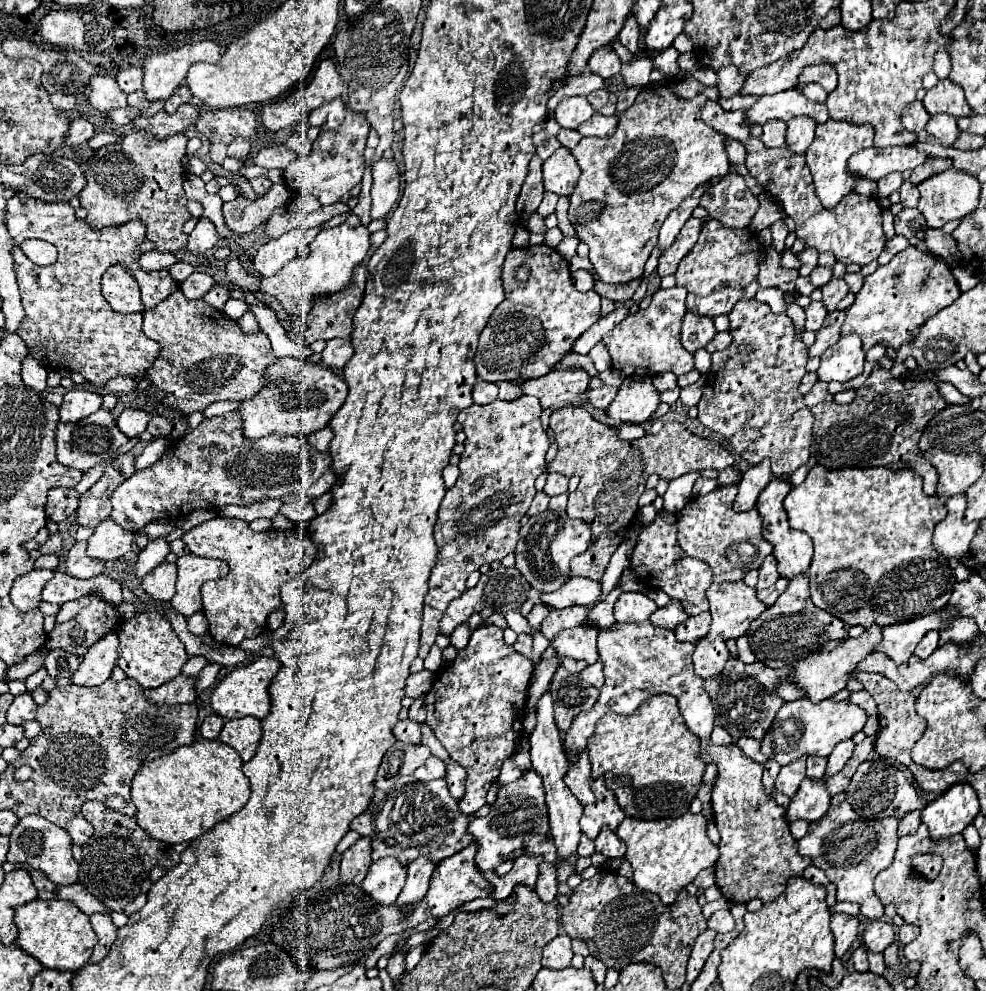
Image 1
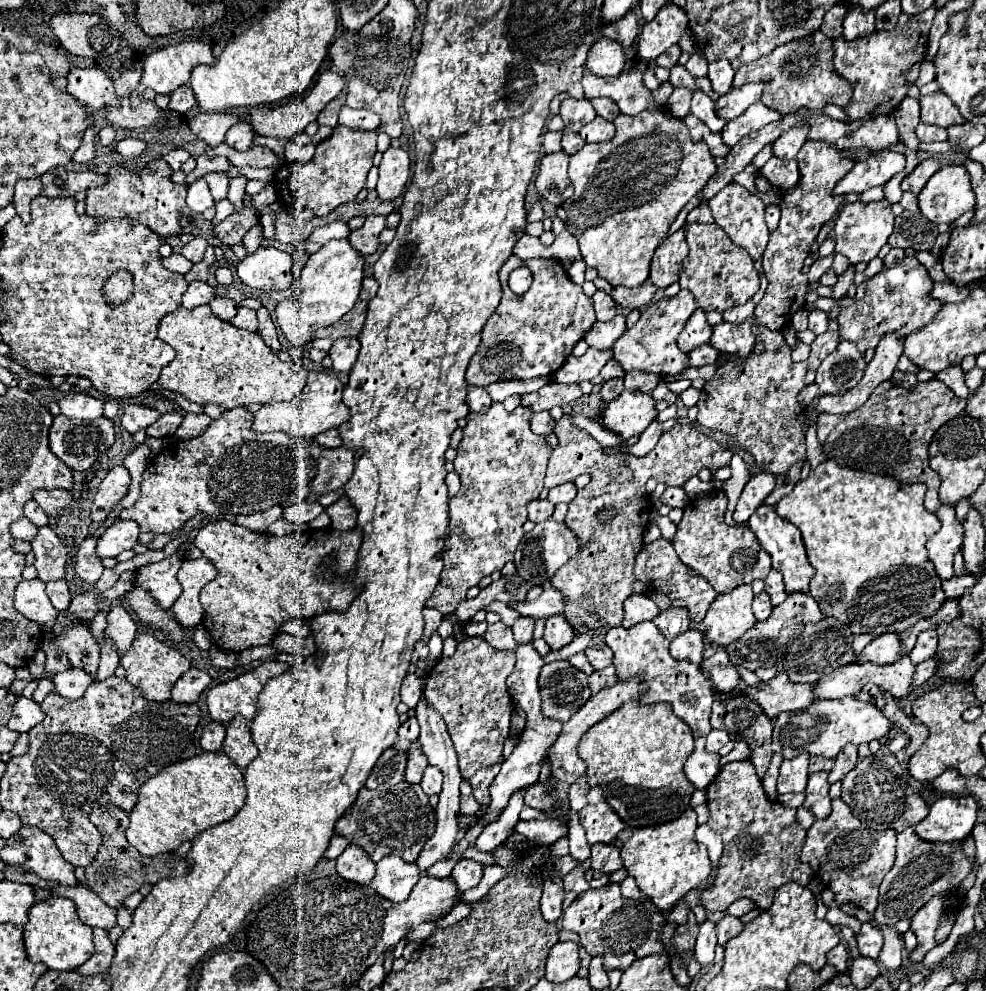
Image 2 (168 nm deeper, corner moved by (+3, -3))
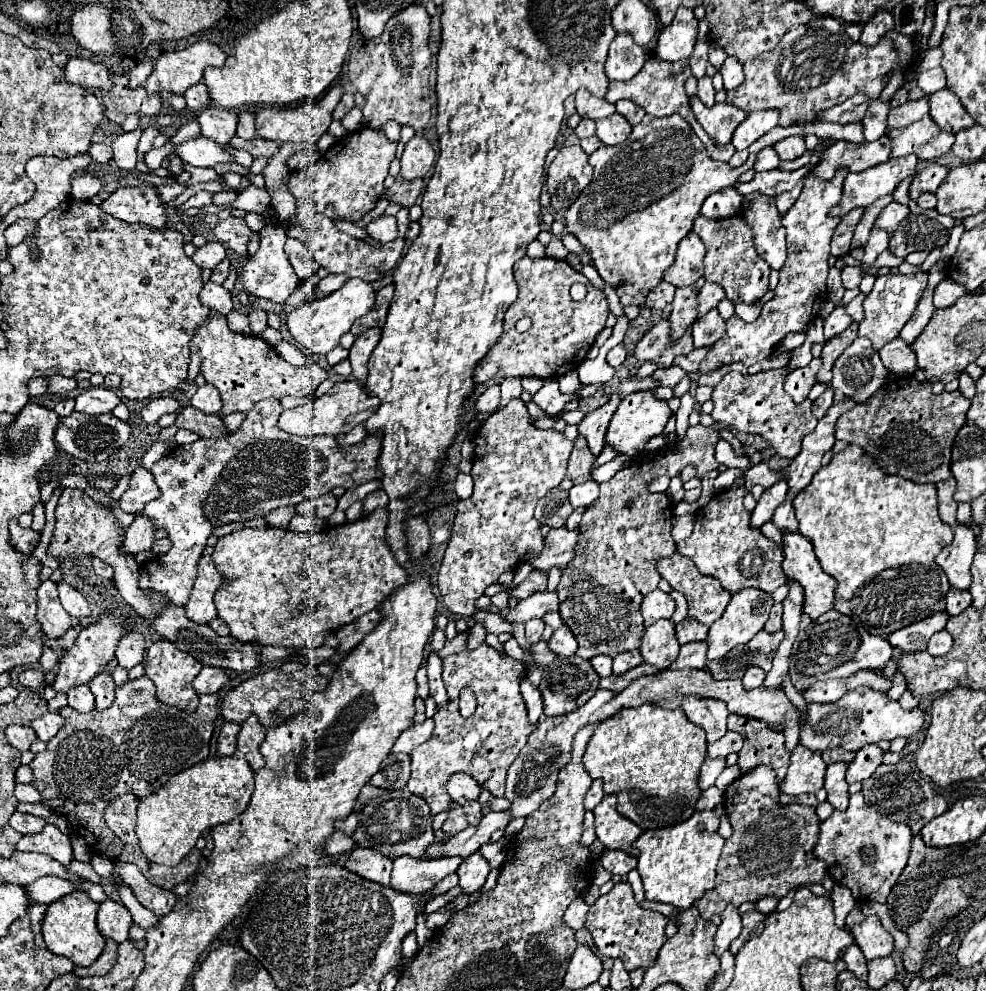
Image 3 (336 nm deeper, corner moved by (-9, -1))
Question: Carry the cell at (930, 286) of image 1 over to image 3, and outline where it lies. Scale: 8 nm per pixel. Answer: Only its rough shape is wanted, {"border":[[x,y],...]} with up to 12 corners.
{"border":[[928,273],[878,277],[858,335],[880,351],[916,311]]}

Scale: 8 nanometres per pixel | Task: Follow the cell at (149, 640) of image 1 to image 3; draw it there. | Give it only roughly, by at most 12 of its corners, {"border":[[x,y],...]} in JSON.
{"border":[[162,639],[148,647],[146,677],[162,703],[198,707],[202,663]]}

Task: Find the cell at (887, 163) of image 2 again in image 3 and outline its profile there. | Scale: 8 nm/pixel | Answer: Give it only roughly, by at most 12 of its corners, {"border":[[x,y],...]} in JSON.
{"border":[[916,155],[848,173],[830,211],[844,217],[916,173]]}

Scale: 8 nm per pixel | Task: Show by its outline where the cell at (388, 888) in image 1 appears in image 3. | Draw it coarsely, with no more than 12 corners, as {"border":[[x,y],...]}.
{"border":[[460,857],[394,859],[390,885],[420,895],[454,873]]}

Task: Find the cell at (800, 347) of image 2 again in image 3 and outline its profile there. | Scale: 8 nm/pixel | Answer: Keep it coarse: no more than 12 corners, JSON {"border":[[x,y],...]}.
{"border":[[820,359],[808,367],[790,371],[784,391],[796,401],[804,401],[816,383]]}

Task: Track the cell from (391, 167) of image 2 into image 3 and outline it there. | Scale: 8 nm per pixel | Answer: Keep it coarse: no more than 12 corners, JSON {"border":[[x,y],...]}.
{"border":[[412,137],[400,157],[402,179],[426,177],[436,153],[426,137]]}

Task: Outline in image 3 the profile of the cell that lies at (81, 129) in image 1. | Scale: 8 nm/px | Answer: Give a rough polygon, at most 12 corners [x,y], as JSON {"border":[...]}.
{"border":[[104,143],[90,145],[94,161],[108,163],[112,147]]}

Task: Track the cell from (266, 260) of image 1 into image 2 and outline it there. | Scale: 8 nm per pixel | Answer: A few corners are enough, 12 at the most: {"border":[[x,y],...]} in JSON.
{"border":[[258,247],[236,273],[254,289],[288,289],[292,255]]}

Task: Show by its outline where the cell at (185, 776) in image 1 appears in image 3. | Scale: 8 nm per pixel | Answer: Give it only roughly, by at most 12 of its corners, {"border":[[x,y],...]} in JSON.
{"border":[[240,757],[206,759],[140,799],[142,853],[174,867],[250,803]]}

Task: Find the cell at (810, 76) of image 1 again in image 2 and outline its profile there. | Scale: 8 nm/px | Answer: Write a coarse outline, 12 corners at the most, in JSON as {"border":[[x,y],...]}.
{"border":[[820,31],[740,67],[734,87],[770,79],[762,101],[848,105],[850,85],[832,67]]}

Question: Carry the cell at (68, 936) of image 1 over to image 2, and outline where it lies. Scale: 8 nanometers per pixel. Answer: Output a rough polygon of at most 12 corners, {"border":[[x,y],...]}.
{"border":[[48,897],[28,911],[32,963],[72,971],[92,957],[92,929],[74,901]]}

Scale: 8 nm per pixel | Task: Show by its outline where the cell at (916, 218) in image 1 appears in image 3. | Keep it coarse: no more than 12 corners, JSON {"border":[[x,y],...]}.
{"border":[[916,207],[892,233],[900,259],[946,245],[952,217]]}

